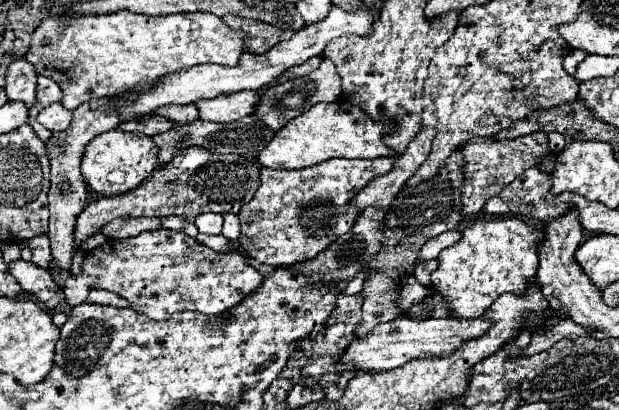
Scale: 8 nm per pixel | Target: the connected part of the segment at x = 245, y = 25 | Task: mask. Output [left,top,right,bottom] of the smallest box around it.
[224,17,294,53]

